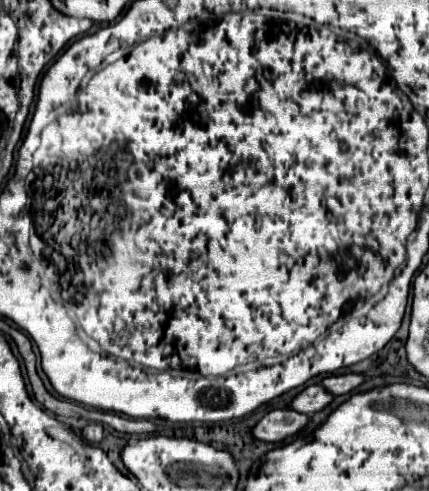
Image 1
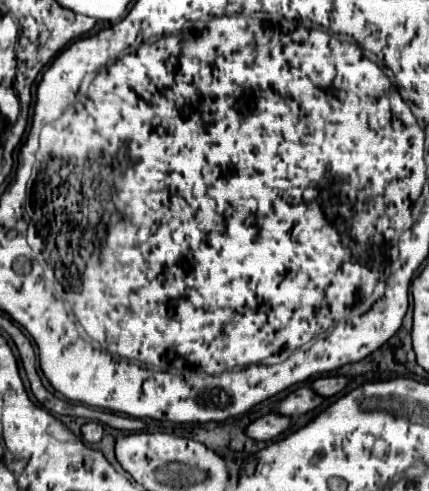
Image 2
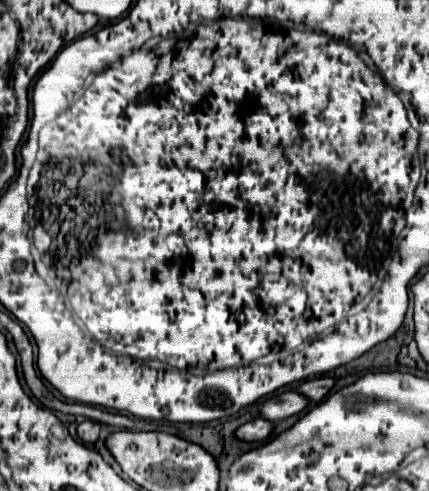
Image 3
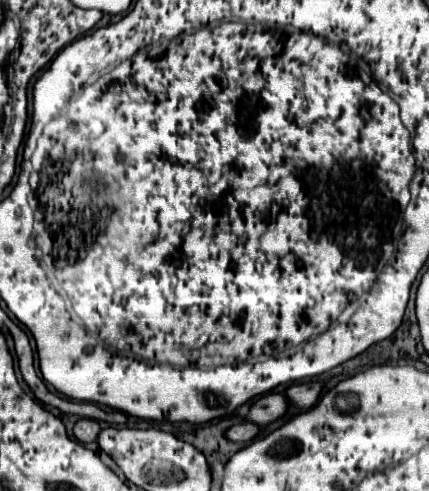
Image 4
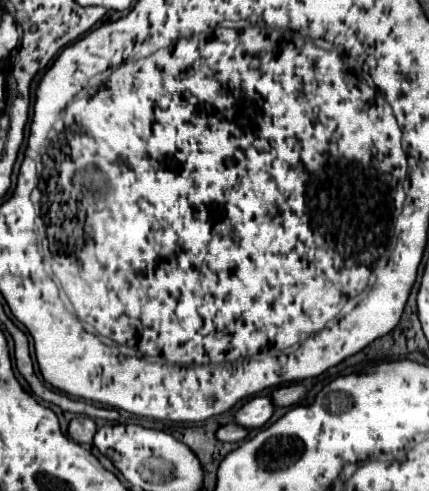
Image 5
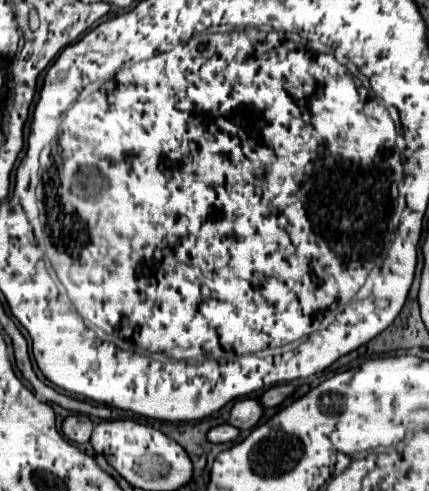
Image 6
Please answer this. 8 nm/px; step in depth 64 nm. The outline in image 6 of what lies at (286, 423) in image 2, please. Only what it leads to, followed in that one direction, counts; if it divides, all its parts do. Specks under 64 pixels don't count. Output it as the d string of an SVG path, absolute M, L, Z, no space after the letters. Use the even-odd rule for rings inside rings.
M222 424L222 426L216 426L208 432L208 440L212 440L212 442L232 442L232 440L238 438L238 434L240 434L238 428L234 428L230 424Z

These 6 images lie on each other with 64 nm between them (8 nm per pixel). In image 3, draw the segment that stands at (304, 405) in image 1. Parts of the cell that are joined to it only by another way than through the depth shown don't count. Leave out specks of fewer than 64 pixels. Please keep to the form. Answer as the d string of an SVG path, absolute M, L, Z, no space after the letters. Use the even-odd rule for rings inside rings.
M288 390L284 394L278 394L274 398L270 398L264 406L262 406L262 416L272 420L272 422L278 422L278 420L284 420L292 414L300 414L302 410L306 410L308 406L312 404L312 400L308 400L304 394L300 394L298 390Z

